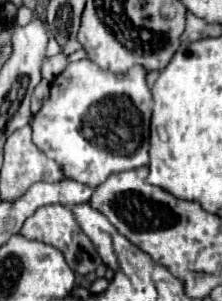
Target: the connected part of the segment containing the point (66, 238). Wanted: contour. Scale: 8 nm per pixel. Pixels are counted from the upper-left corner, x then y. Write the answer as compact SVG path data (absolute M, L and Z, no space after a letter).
M44 205L42 209L38 209L22 227L20 231L24 237L34 239L34 241L42 241L48 245L54 245L56 249L60 249L66 257L66 263L70 265L70 269L74 269L80 275L88 275L92 271L96 271L96 267L102 263L98 251L94 249L92 241L86 237L86 233L80 229L80 225L74 219L74 213L64 207L64 205Z

